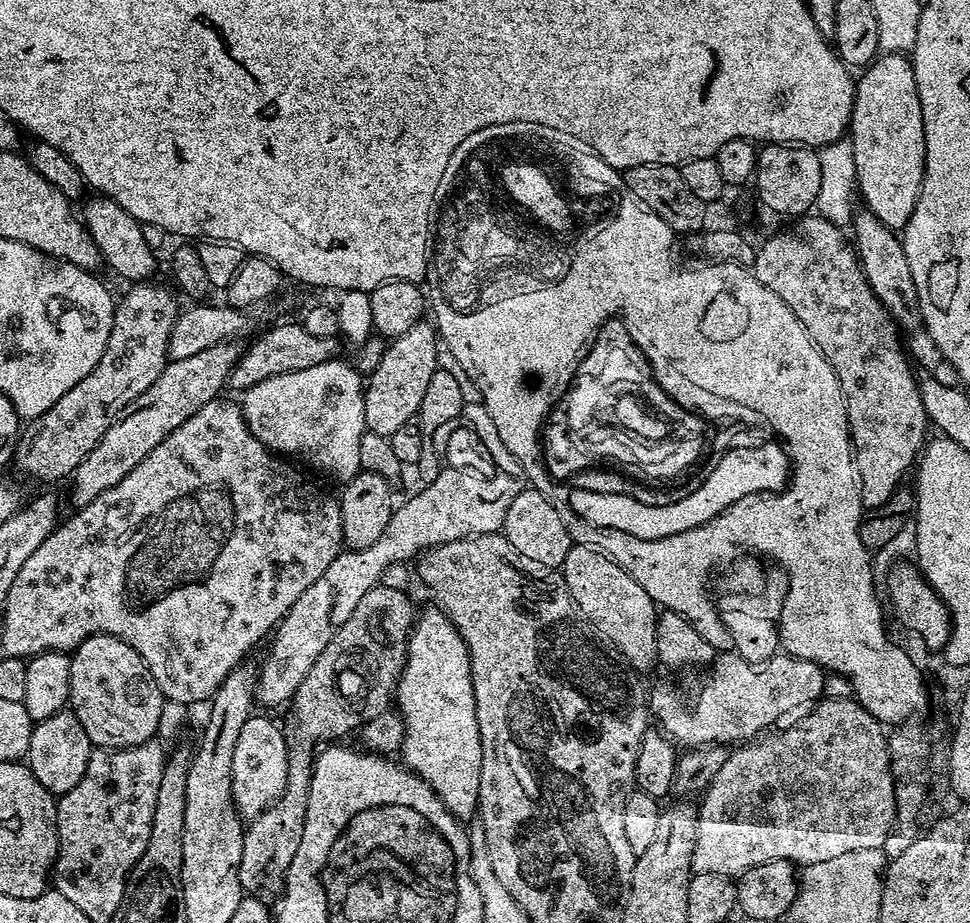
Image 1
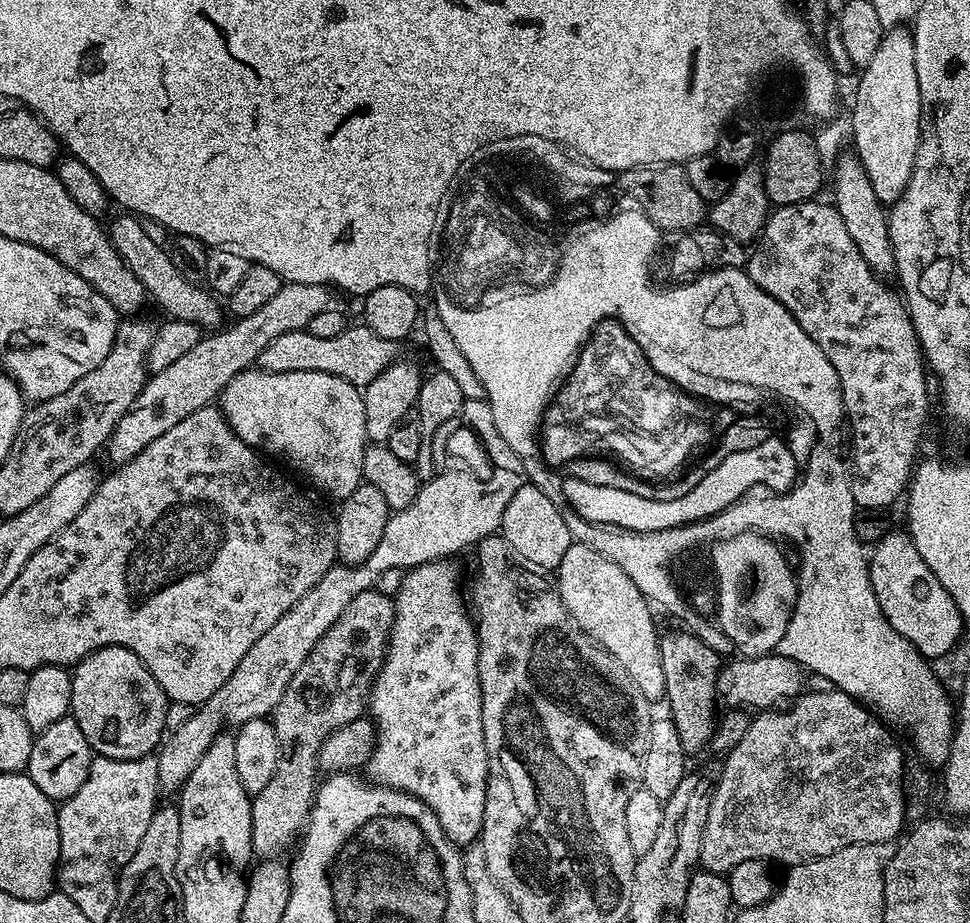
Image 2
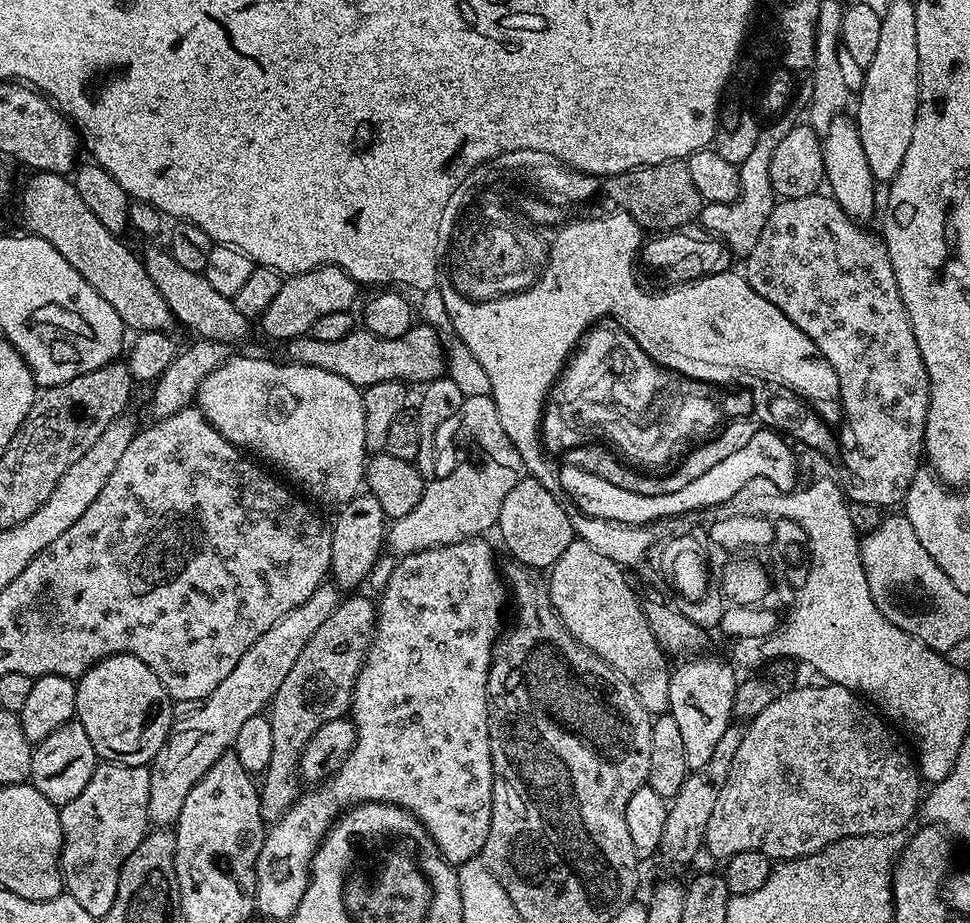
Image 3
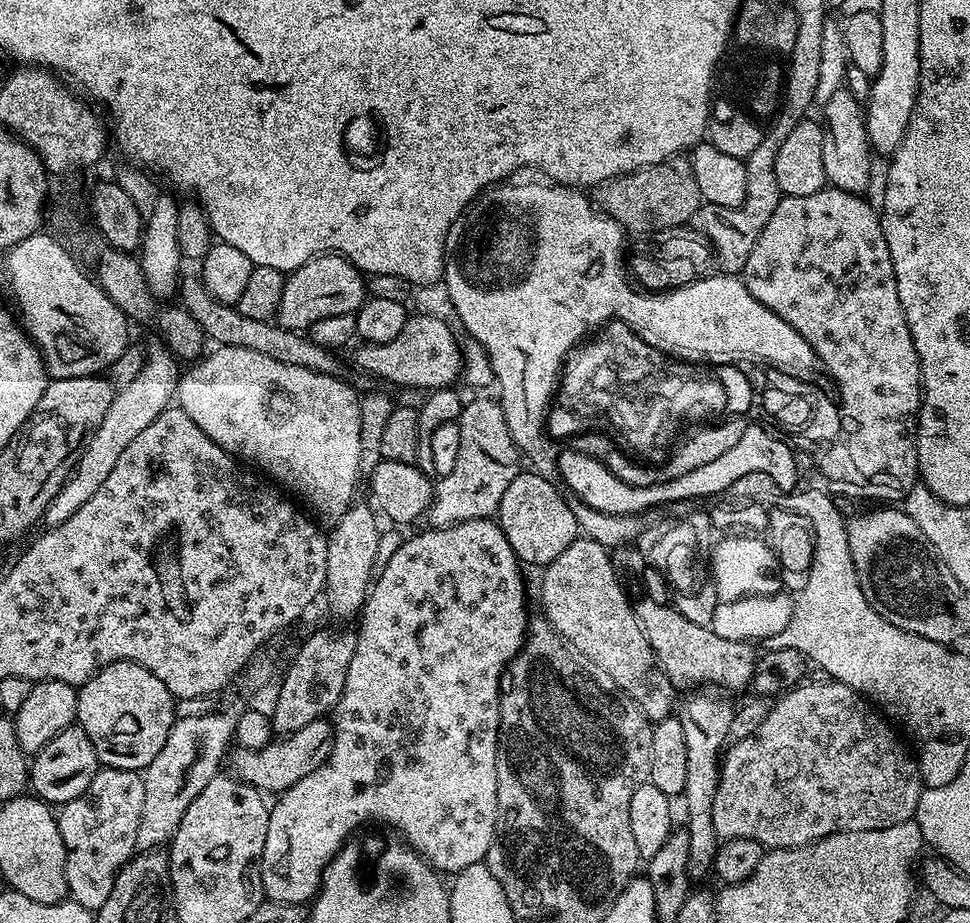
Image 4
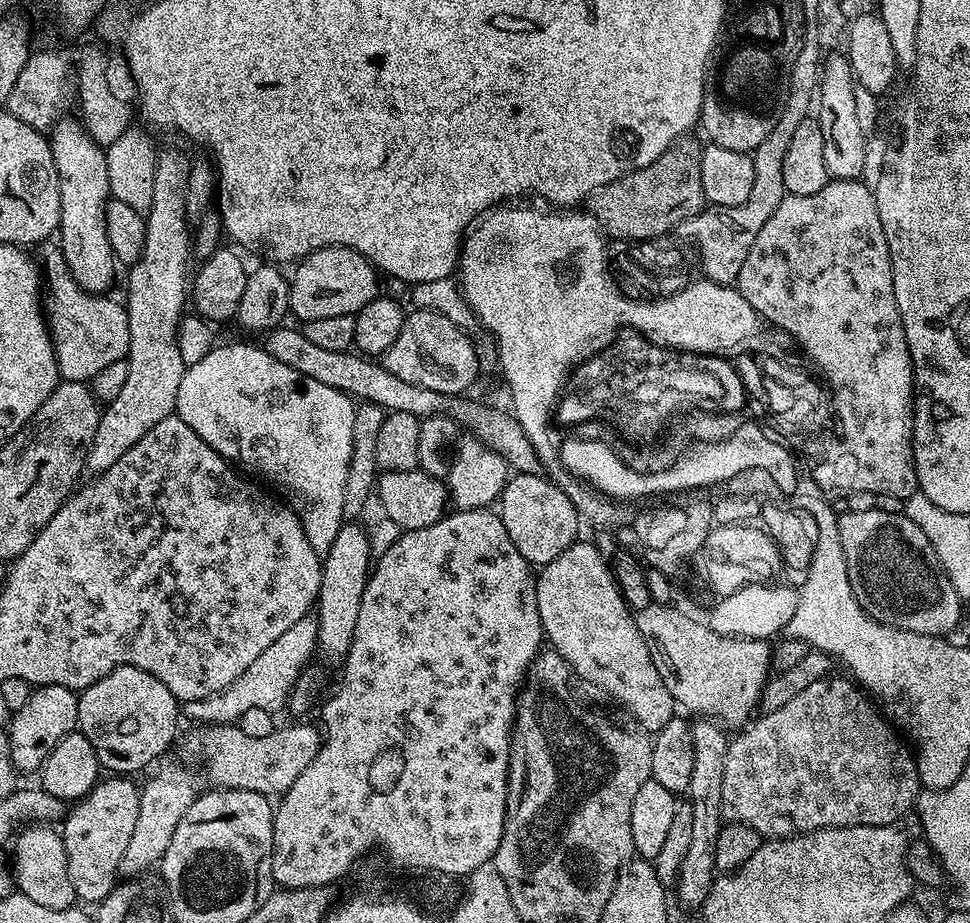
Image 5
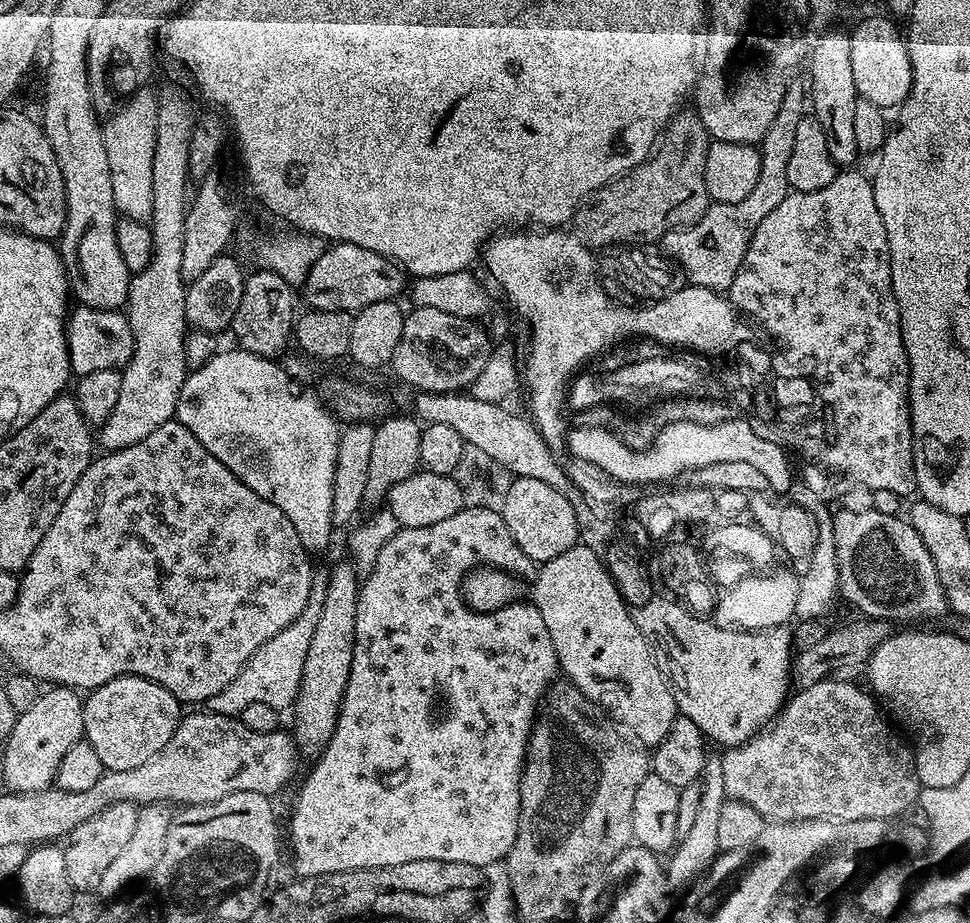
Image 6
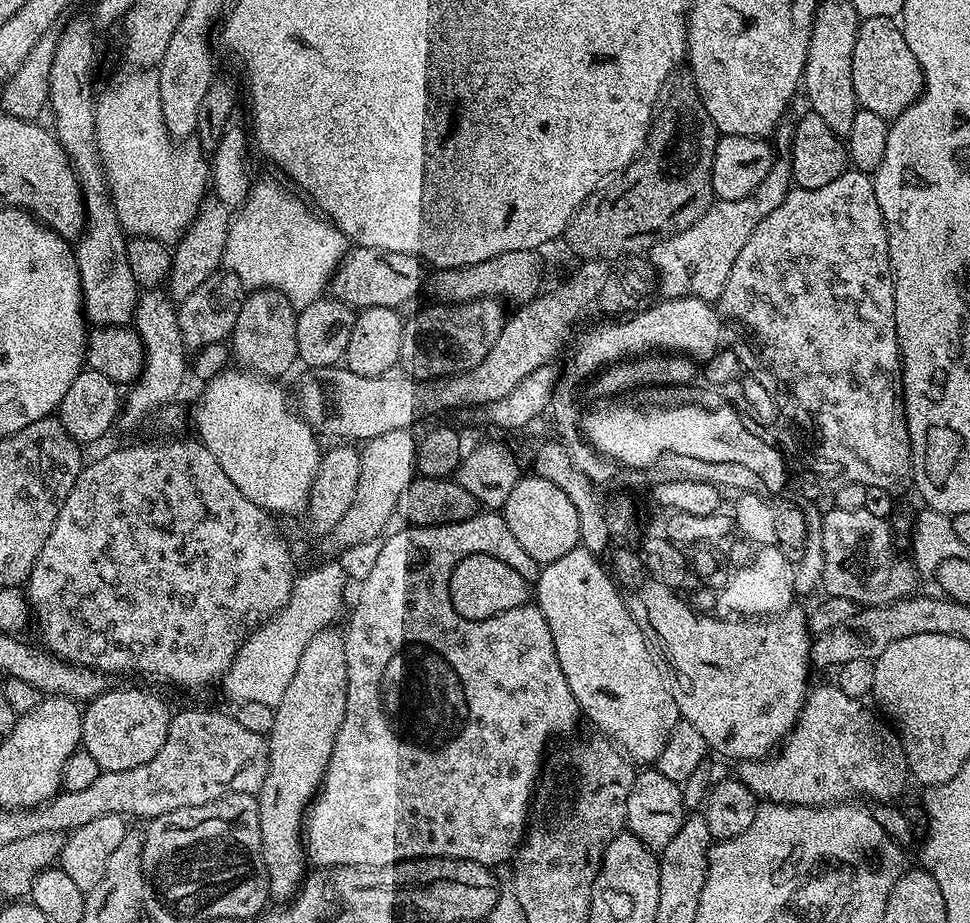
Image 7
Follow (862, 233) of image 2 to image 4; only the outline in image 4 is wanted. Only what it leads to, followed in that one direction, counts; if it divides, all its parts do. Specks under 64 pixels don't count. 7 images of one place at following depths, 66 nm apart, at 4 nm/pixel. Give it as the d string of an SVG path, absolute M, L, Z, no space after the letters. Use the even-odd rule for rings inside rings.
M843 86L831 95L830 100L822 106L822 123L824 125L824 145L822 146L822 166L826 166L826 181L831 187L843 192L854 192L857 194L867 193L867 188L872 184L872 143L868 140L868 131L864 125L866 115L865 105L860 104L850 94L847 86Z

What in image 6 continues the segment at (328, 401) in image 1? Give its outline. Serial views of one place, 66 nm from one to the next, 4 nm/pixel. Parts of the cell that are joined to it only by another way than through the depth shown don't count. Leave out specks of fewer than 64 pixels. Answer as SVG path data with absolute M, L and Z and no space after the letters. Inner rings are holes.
M232 346L229 352L217 352L206 366L189 371L180 391L174 419L186 426L186 430L190 430L190 434L194 434L194 438L198 438L198 442L202 442L202 446L206 446L226 470L246 482L254 494L274 502L274 506L294 522L294 530L298 530L304 549L309 554L316 554L327 550L334 531L334 474L342 428L315 391L307 392L302 385L295 384L291 374L276 363L280 362L250 354L239 346Z

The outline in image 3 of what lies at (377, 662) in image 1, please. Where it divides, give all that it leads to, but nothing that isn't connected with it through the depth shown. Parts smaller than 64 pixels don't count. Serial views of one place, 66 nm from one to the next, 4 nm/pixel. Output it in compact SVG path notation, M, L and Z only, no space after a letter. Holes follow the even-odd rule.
M360 594L349 595L352 596L349 600L348 597L341 599L334 614L330 614L330 618L326 618L326 622L318 626L314 638L310 638L302 654L298 654L298 659L294 661L290 674L286 674L282 686L278 686L278 694L274 694L271 705L267 709L266 715L274 737L274 754L270 754L268 767L262 773L264 784L262 780L259 785L260 809L265 822L281 820L286 810L290 810L290 806L296 801L296 797L301 795L300 759L306 750L306 742L310 742L310 738L314 738L316 731L326 726L326 722L334 722L349 715L352 706L352 691L376 633L377 605L373 597L371 600L368 596L356 595Z

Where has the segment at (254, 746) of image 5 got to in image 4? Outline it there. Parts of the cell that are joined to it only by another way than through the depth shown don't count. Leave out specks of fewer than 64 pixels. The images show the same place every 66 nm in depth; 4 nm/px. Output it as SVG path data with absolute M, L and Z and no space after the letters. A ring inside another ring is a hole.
M331 719L315 720L310 722L310 726L304 726L302 730L292 732L289 736L273 739L265 748L237 747L230 756L233 768L231 771L237 780L260 789L261 793L279 794L294 786L294 782L302 782L306 774L318 770L318 766L325 764L328 755L332 753L333 742L334 730Z

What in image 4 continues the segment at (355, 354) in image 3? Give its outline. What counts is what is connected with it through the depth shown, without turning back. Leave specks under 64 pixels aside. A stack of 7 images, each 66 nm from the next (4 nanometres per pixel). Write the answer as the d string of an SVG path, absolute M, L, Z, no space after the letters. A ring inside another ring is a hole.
M409 315L406 326L398 338L381 344L365 343L356 352L356 364L364 372L385 380L388 384L401 384L404 388L435 390L451 388L462 376L462 344L456 341L454 328L438 318Z

